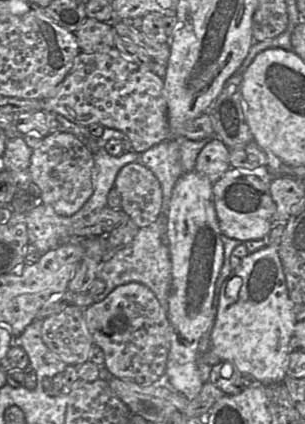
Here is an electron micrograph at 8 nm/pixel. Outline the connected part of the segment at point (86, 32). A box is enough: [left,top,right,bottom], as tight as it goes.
[73,17,117,53]

